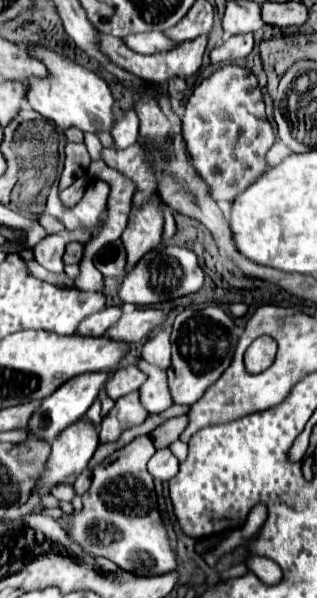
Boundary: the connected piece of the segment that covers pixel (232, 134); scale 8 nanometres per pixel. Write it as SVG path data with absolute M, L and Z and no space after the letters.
M224 66L202 80L188 98L182 136L192 164L210 186L212 198L216 202L232 202L266 170L264 156L276 138L264 112L256 76L242 66Z

